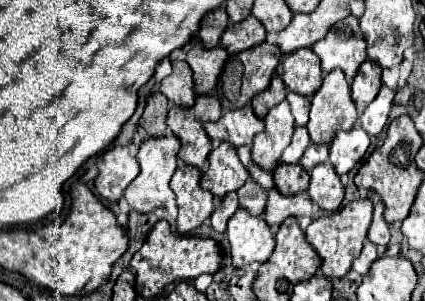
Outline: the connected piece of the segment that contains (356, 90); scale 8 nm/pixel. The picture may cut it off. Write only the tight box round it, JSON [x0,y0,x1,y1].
[350,60,382,106]

